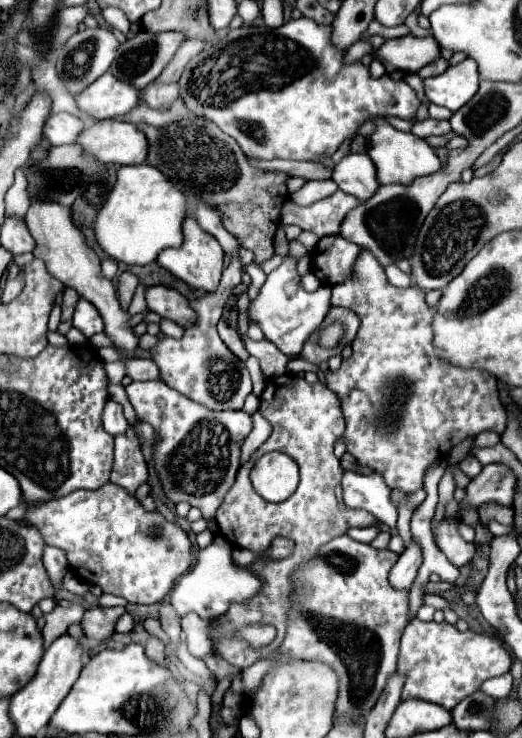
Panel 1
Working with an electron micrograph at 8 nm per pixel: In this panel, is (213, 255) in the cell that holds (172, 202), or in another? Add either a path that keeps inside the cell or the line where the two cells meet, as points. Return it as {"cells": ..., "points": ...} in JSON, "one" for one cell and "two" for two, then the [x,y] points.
{"cells":"two","points":[[156,261],[159,252],[162,252],[165,248],[179,247],[183,243],[182,223],[188,210]]}

